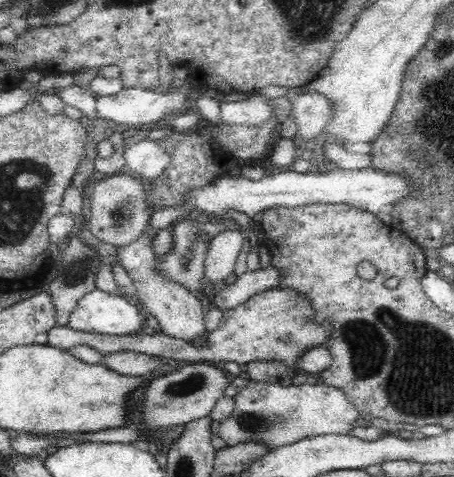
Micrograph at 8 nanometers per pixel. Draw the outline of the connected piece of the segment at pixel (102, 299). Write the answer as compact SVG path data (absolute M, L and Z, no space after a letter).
M95 288L78 301L75 309L68 316L67 326L77 332L100 333L109 336L131 335L145 325L145 319L137 308L119 293L108 294Z

